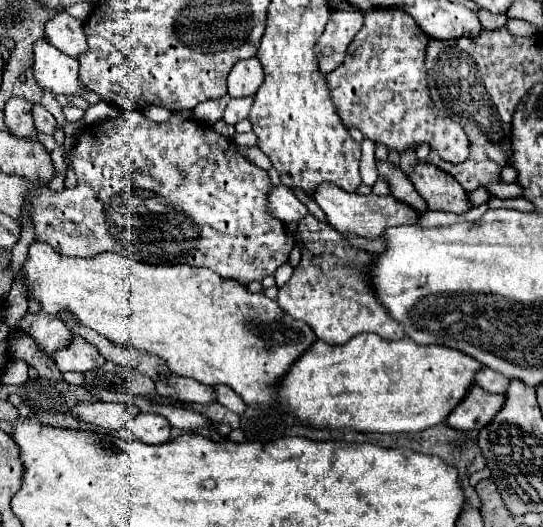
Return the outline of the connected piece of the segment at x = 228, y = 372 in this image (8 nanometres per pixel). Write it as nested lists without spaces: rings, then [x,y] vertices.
[[[33,242],[27,260],[19,272],[25,276],[27,298],[37,300],[41,310],[53,316],[61,312],[71,314],[77,324],[95,330],[115,346],[133,346],[139,352],[155,354],[167,362],[177,376],[195,378],[203,384],[225,384],[233,388],[245,404],[269,406],[273,402],[273,388],[289,366],[317,340],[313,330],[293,320],[283,312],[275,300],[263,294],[249,292],[235,280],[225,280],[209,268],[193,268],[189,264],[143,264],[127,256],[103,252],[93,258],[71,258],[57,254],[49,244]]]

